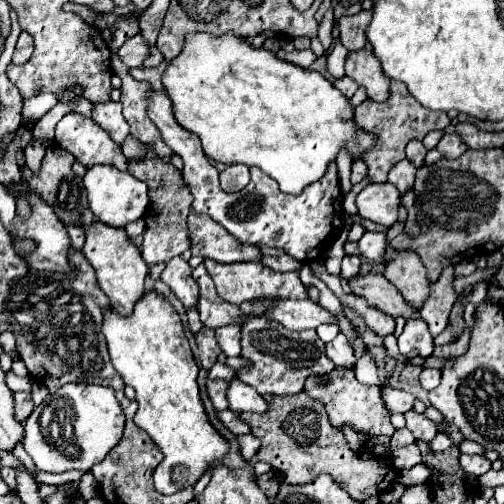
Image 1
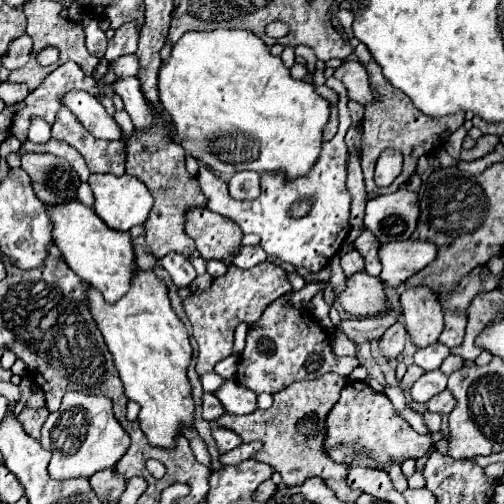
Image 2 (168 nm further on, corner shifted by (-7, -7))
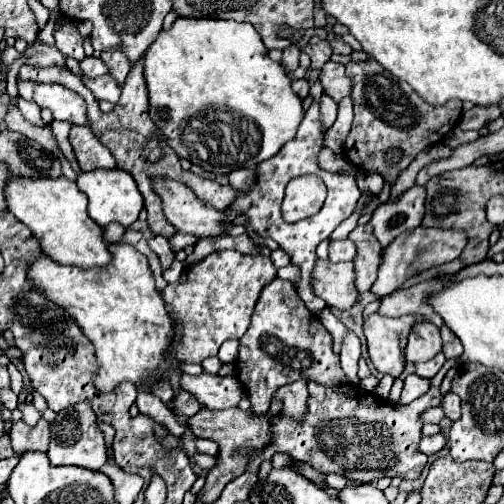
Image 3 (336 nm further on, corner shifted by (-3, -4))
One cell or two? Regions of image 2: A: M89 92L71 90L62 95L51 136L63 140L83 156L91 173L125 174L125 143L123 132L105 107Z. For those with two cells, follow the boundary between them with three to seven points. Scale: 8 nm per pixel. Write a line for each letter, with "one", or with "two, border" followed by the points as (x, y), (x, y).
A: two, border (61, 107), (65, 107), (95, 137), (122, 139)

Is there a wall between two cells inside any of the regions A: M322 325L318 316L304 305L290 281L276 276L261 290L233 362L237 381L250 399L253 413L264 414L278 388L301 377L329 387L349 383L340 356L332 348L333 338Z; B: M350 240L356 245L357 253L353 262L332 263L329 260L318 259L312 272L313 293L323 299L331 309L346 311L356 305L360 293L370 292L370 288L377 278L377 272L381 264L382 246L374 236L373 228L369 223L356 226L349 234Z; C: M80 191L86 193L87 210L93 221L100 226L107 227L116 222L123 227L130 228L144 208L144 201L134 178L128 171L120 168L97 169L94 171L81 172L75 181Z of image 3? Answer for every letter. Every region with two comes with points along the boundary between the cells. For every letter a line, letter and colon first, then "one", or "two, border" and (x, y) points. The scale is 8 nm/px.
A: one
B: two, border (353, 262), (355, 270), (354, 284), (360, 292)
C: one

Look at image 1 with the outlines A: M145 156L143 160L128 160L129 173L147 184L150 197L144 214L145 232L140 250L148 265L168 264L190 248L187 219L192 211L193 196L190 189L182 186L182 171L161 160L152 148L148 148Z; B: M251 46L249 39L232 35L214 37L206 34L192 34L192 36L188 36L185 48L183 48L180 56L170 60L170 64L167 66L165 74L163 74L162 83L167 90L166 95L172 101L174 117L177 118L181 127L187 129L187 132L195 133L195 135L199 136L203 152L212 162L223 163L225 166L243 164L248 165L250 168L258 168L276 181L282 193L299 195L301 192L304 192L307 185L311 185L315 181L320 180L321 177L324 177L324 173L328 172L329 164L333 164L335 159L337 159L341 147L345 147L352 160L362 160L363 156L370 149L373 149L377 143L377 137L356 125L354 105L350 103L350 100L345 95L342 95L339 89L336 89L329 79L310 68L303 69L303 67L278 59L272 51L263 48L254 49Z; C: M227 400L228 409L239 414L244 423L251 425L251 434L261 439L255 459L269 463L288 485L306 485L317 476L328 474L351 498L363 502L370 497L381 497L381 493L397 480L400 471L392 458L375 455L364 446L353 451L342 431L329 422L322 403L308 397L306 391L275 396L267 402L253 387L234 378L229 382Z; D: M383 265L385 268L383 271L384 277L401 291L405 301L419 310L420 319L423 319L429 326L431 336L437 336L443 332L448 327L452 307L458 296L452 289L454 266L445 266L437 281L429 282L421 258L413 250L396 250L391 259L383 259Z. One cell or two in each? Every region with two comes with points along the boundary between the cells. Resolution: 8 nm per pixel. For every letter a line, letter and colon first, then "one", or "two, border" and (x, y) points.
A: one
B: one
C: two, border (269, 402), (267, 411), (247, 411), (239, 414)
D: two, border (430, 282), (428, 294), (421, 303), (419, 310)

